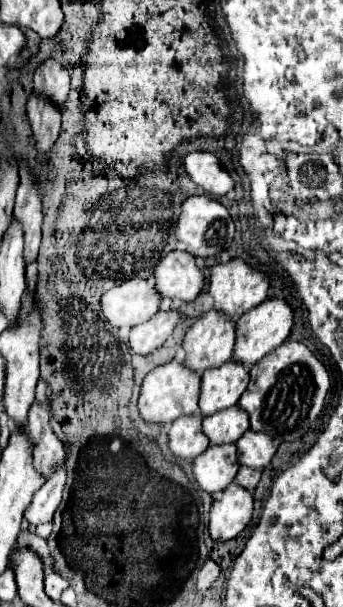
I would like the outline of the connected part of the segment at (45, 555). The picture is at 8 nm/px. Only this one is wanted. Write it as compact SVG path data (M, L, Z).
M29 530L21 531L20 533L24 534L18 535L18 545L20 547L26 547L32 552L38 554L45 563L45 566L50 567L53 561L47 541L37 536L34 532L30 532Z

